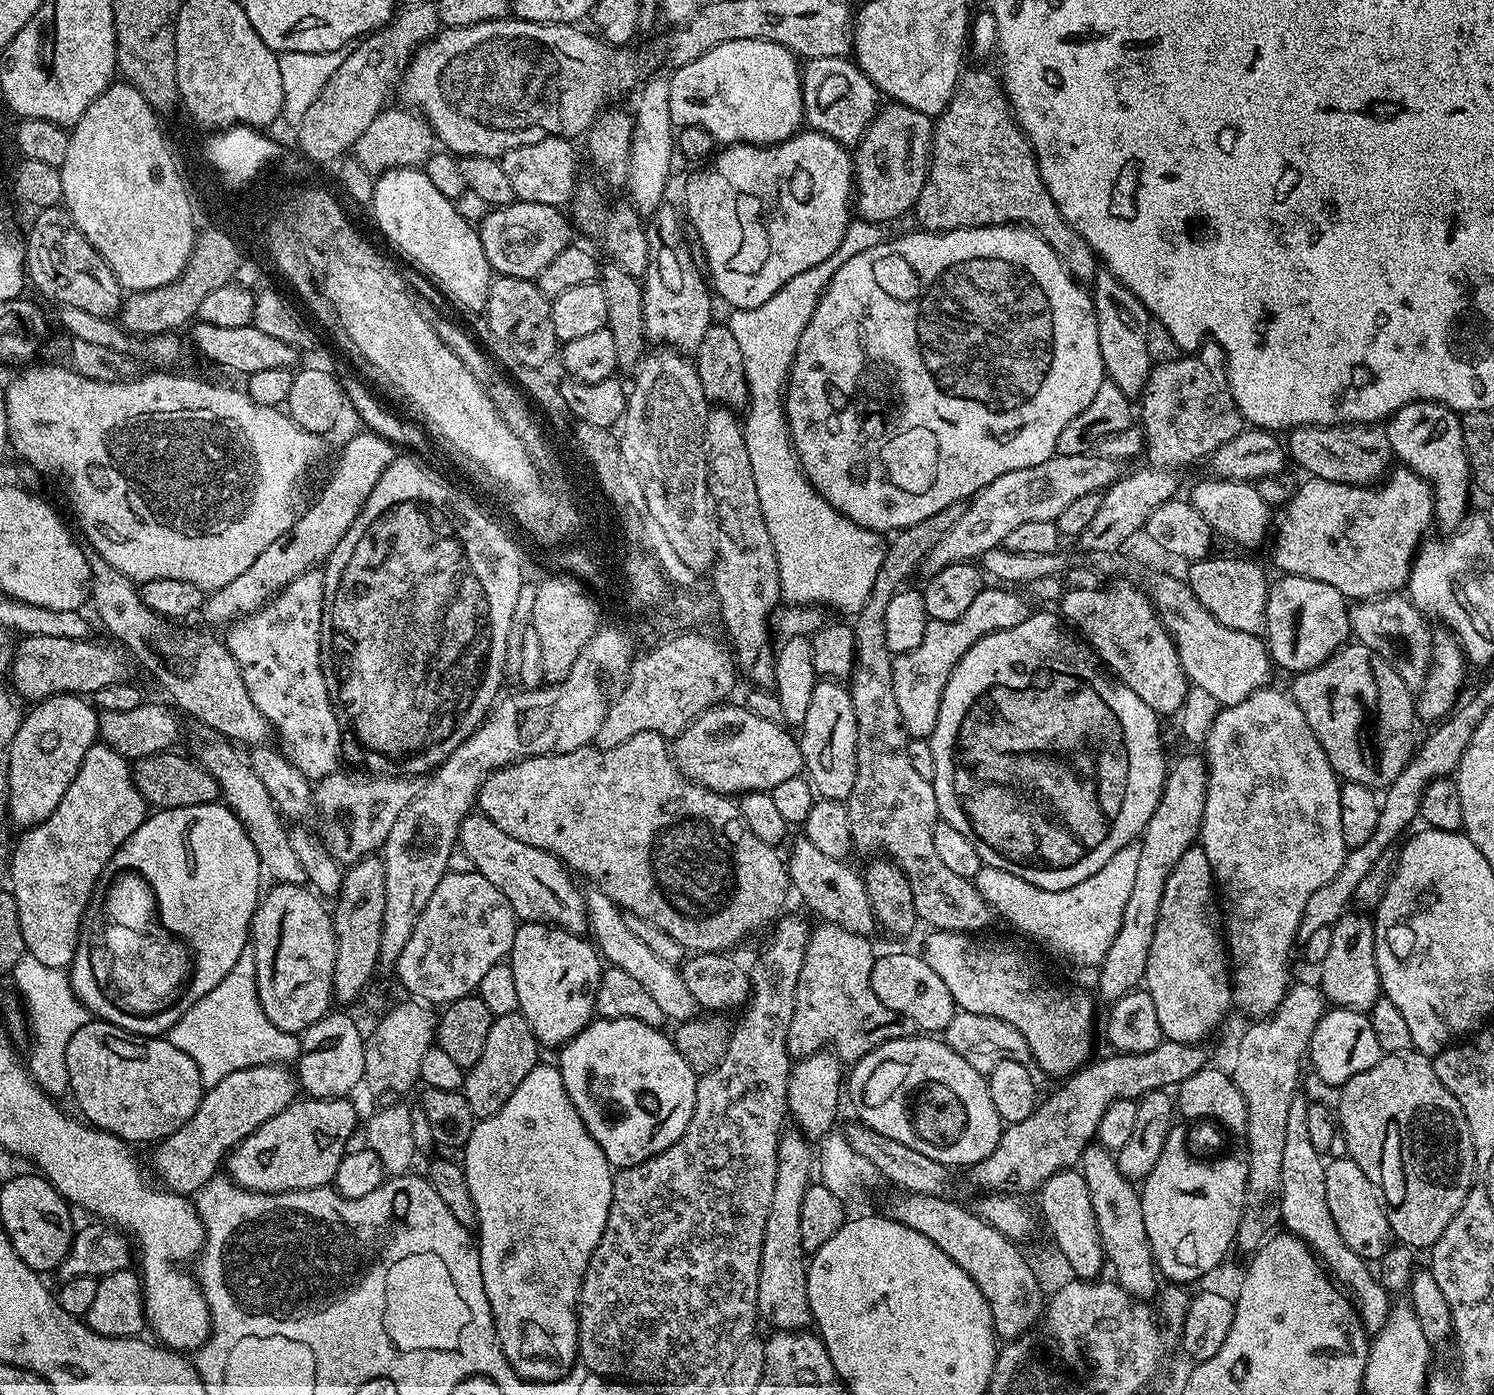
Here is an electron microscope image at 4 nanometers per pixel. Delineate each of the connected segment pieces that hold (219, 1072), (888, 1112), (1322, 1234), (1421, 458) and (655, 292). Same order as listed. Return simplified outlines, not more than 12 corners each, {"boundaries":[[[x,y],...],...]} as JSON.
{"boundaries":[[[251,951],[166,1039],[205,1089],[291,1065],[300,1041],[260,1005]],[[903,1036],[846,1076],[859,1123],[945,1166],[1002,1121],[985,1073]],[[1309,1102],[1286,1118],[1280,1224],[1382,1330],[1390,1293],[1338,1234]],[[1419,400],[1386,421],[1403,467],[1432,485],[1437,525],[1469,515],[1460,416]],[[671,202],[646,224],[644,334],[695,350],[714,296]]]}

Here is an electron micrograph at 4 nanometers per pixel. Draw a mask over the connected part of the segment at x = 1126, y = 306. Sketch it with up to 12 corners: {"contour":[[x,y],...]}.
{"contour":[[1117,276],[1090,288],[1107,379],[1130,398],[1154,367],[1150,319]]}

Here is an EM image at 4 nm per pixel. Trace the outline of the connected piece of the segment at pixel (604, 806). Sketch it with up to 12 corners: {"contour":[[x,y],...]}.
{"contour":[[669,741],[529,756],[478,808],[689,953],[790,896]]}

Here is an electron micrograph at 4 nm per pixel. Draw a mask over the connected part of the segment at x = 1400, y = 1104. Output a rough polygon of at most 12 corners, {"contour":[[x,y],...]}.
{"contour":[[1381,1055],[1342,1085],[1349,1157],[1398,1160],[1392,1234],[1442,1238],[1478,1175],[1431,1059]]}

